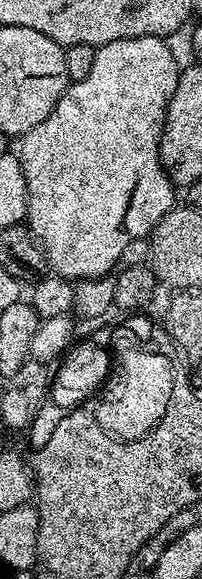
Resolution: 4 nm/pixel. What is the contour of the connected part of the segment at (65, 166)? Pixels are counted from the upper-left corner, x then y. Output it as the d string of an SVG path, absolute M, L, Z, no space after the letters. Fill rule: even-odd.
M138 36L102 45L88 76L74 81L53 106L49 118L21 138L23 145L17 148L17 155L21 170L25 170L25 223L47 255L54 275L72 282L108 275L110 268L122 261L125 246L131 240L150 237L161 218L176 207L176 185L165 174L159 157L159 138L181 71L181 64L175 61L167 44L158 36Z

